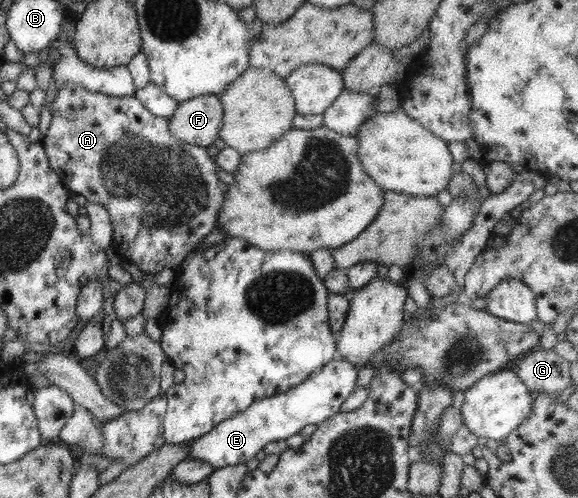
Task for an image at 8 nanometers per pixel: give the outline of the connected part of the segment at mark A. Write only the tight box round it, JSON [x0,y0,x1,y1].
[40,83,228,273]

